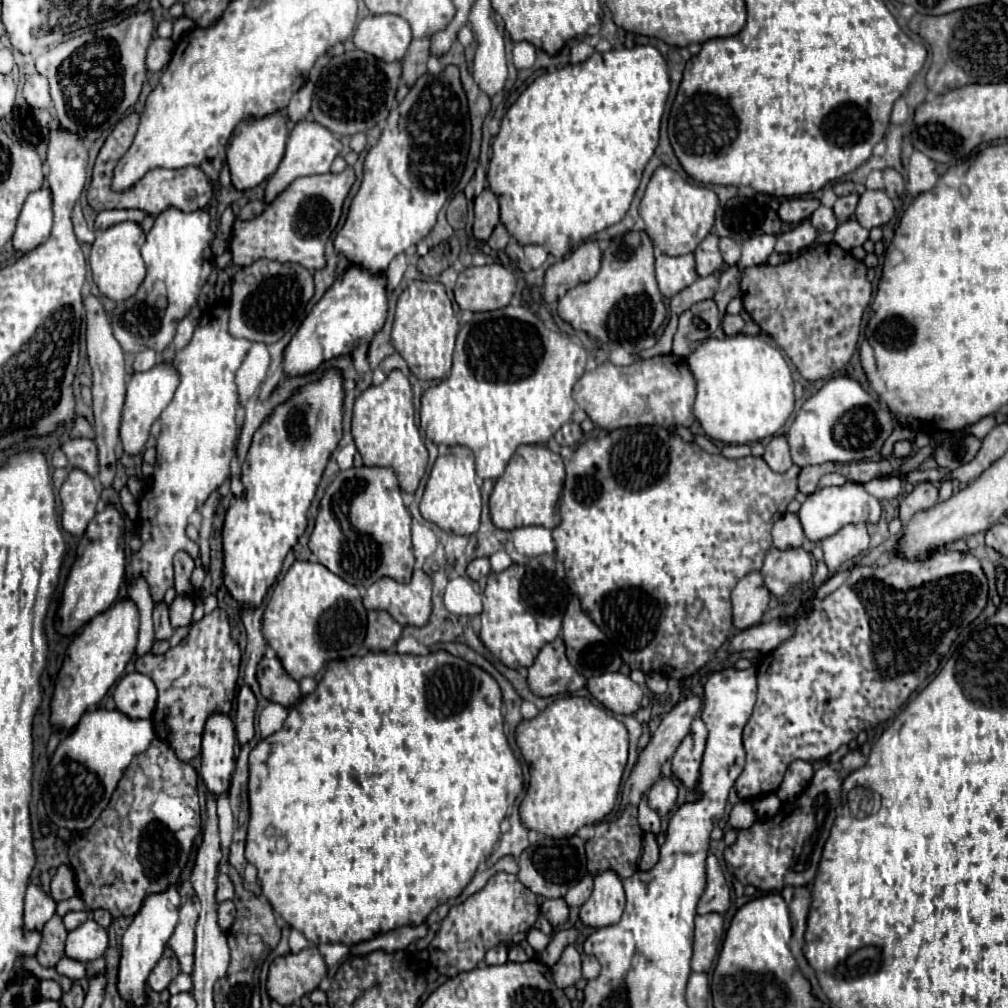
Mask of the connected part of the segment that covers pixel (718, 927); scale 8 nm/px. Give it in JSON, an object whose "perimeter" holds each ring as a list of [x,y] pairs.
{"perimeter":[[[705,914],[695,918],[695,944],[693,944],[693,972],[707,972],[717,956],[723,938],[723,916]]]}

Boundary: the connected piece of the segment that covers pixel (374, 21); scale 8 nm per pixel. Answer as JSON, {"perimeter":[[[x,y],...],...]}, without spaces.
{"perimeter":[[[393,14],[367,16],[357,26],[353,42],[379,60],[399,62],[411,44],[411,28]]]}

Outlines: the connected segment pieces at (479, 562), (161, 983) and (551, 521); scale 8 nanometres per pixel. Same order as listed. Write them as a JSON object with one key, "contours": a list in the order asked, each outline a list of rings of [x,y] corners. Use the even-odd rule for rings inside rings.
{"contours":[[[[477,558],[477,560],[473,560],[473,562],[467,566],[467,574],[469,574],[469,578],[473,578],[473,580],[481,580],[481,578],[487,576],[489,572],[491,572],[489,558]]],[[[171,956],[171,958],[161,958],[161,960],[157,962],[157,966],[153,968],[151,976],[149,976],[149,986],[151,986],[151,990],[155,990],[155,992],[165,990],[165,988],[169,986],[169,982],[171,982],[177,974],[179,974],[179,962],[177,962],[177,958],[175,958],[175,956]]],[[[519,446],[511,456],[501,480],[495,482],[495,488],[489,498],[489,514],[497,528],[515,530],[521,526],[543,526],[553,530],[561,518],[557,514],[557,500],[565,480],[563,458],[551,452],[547,446]]]]}

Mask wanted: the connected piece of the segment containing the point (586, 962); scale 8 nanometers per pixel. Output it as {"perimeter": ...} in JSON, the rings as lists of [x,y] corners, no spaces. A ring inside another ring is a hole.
{"perimeter":[[[583,956],[583,978],[585,980],[591,980],[599,974],[601,970],[601,964],[597,962],[595,956]]]}

